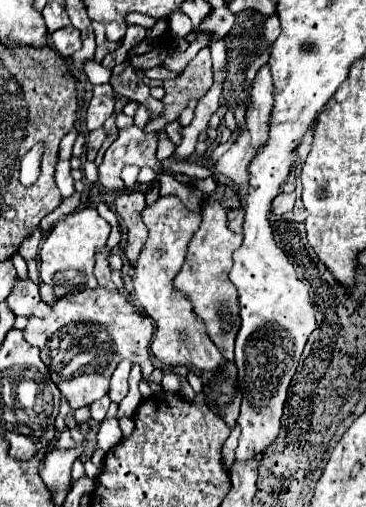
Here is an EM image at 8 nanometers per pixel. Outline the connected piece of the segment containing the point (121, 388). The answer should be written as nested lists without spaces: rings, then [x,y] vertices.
[[[121,361],[111,377],[111,387],[109,387],[109,399],[113,403],[119,403],[125,395],[127,395],[127,377],[129,377],[129,369],[131,369],[131,363],[129,361]]]

